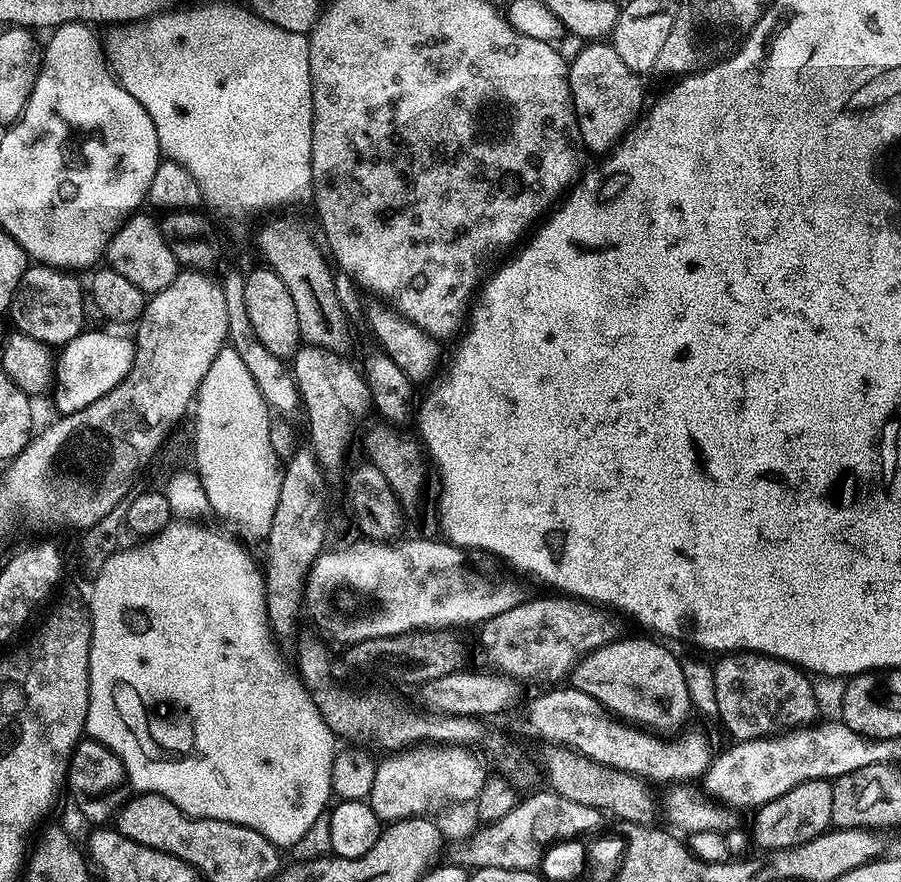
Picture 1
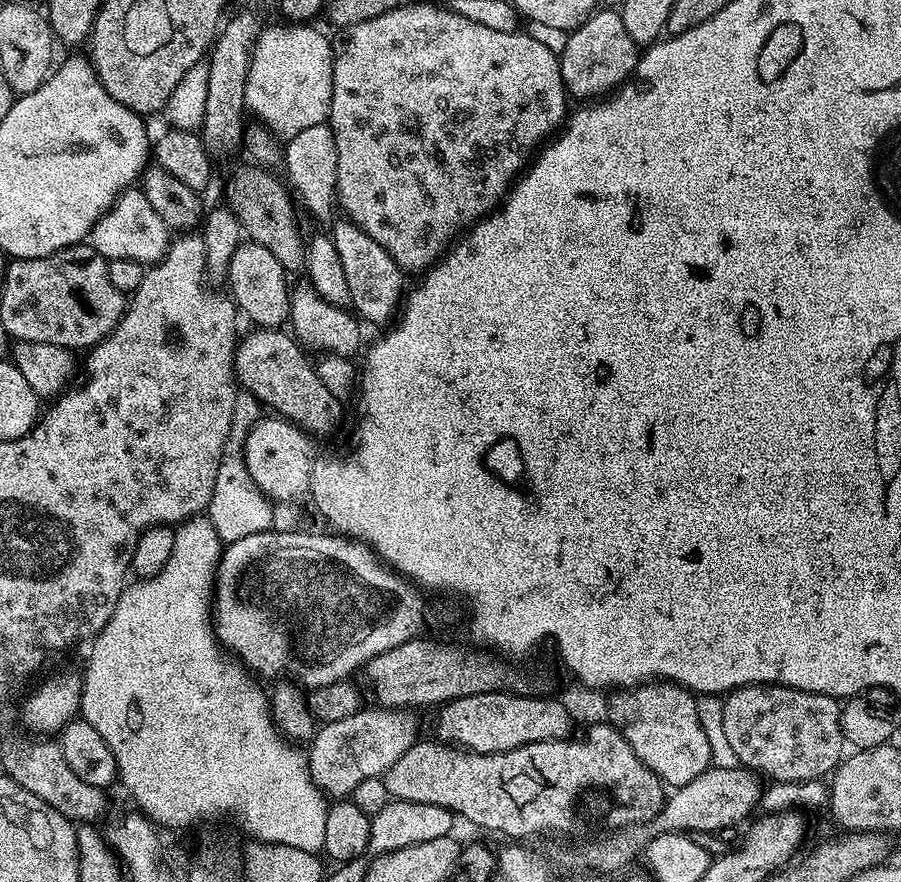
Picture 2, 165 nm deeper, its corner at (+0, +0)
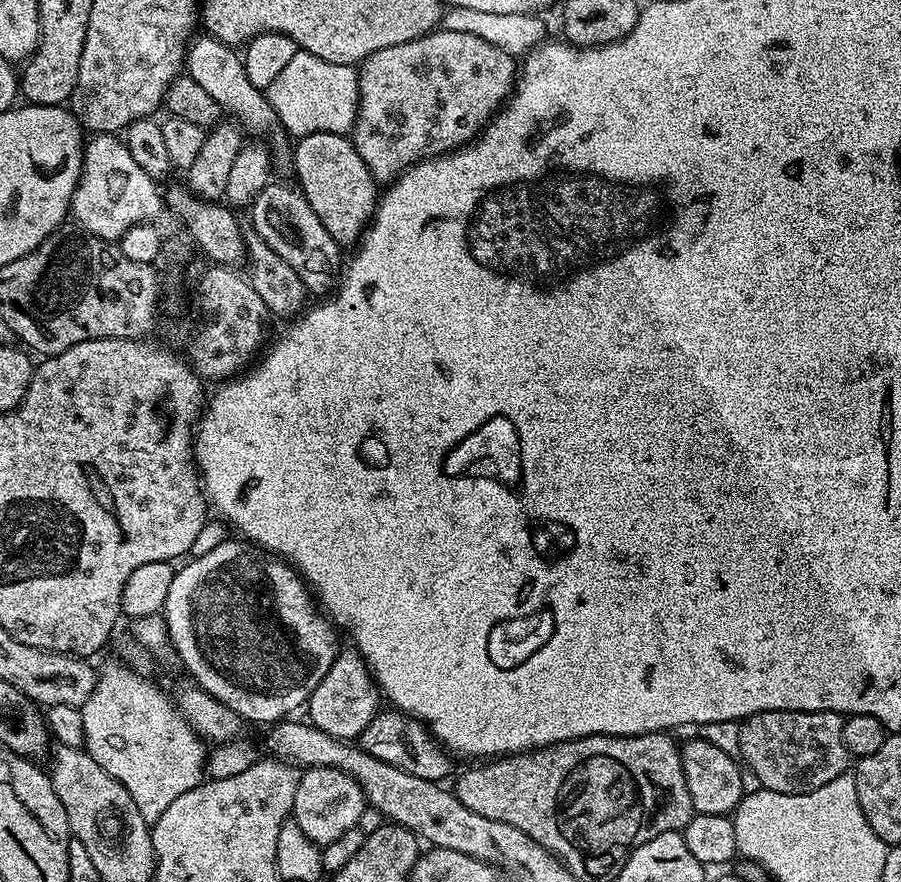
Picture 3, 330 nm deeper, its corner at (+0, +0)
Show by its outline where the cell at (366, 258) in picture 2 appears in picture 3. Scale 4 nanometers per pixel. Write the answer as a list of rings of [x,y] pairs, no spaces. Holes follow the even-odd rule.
[[[315,132],[299,137],[295,144],[296,153],[292,156],[296,163],[295,183],[336,243],[341,246],[355,245],[376,211],[377,180],[370,174],[366,162],[362,162],[348,136]]]

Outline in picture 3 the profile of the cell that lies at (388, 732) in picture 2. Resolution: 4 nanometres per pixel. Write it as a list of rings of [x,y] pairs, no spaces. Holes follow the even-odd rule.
[[[310,768],[298,779],[291,819],[313,844],[323,846],[346,834],[346,830],[357,827],[365,809],[364,795],[354,778],[337,768]]]

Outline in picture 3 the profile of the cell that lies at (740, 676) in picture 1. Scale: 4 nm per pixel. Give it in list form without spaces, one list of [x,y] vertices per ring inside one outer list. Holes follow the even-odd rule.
[[[759,712],[740,724],[741,759],[763,788],[775,793],[810,793],[849,767],[850,757],[842,742],[844,721],[839,712]]]

